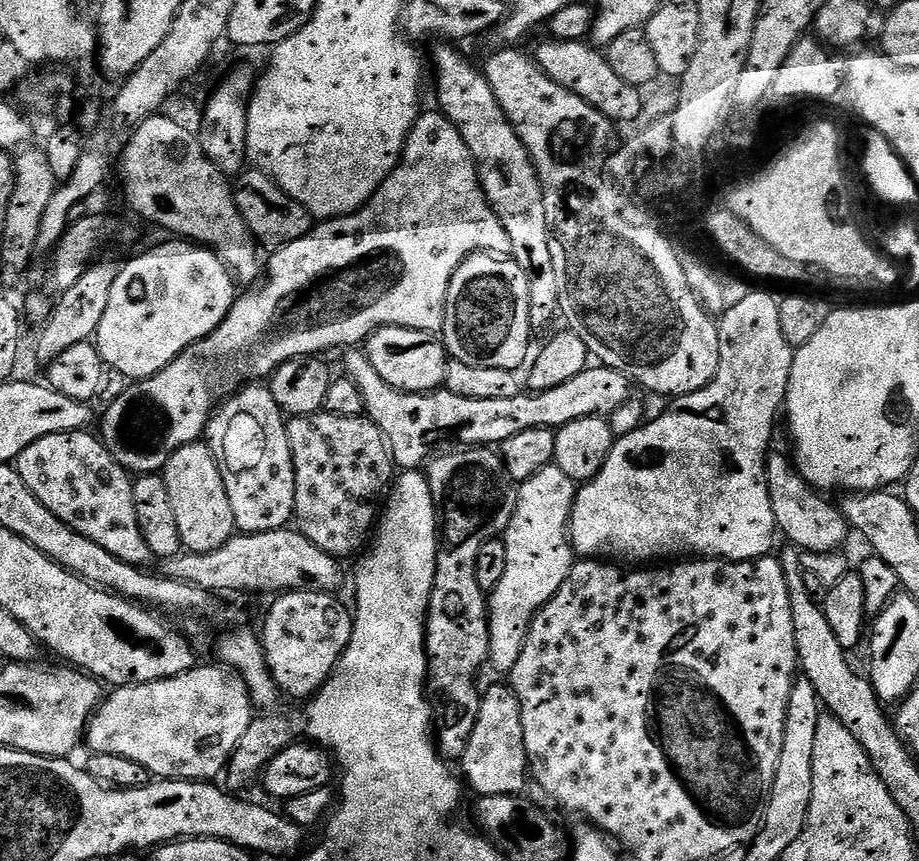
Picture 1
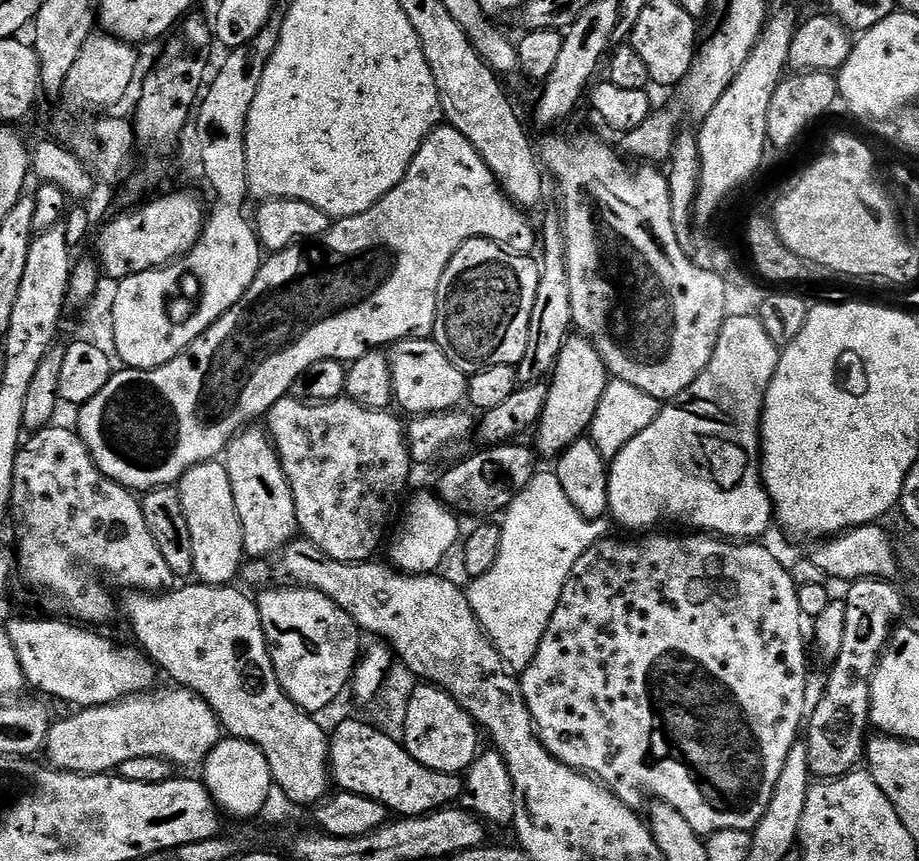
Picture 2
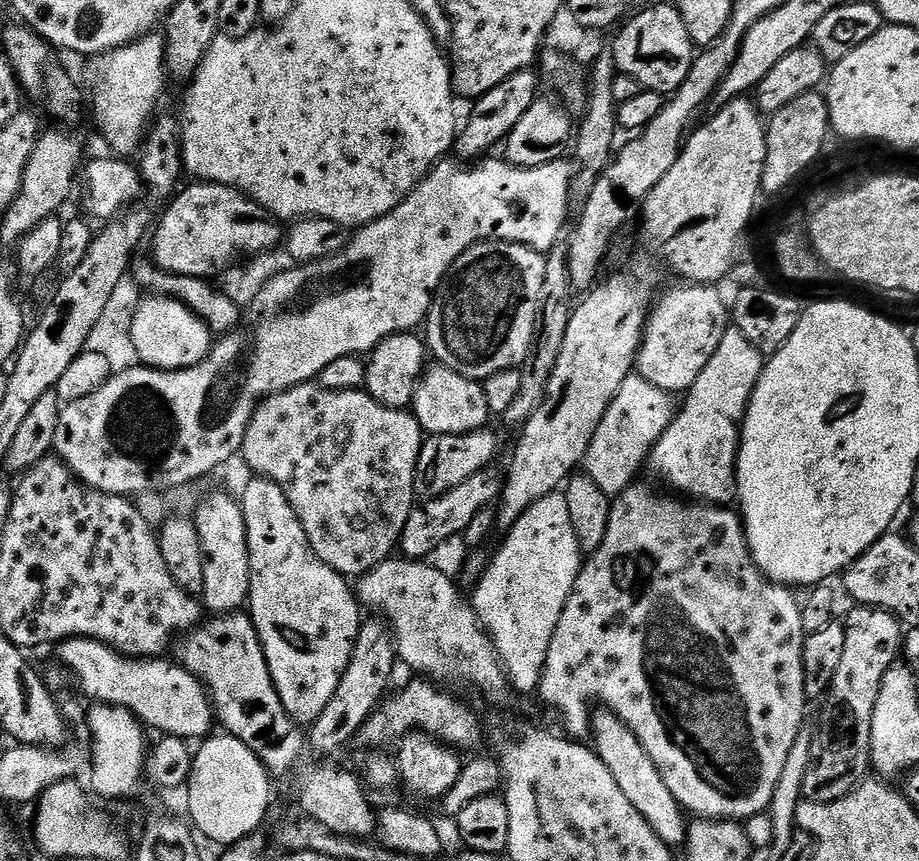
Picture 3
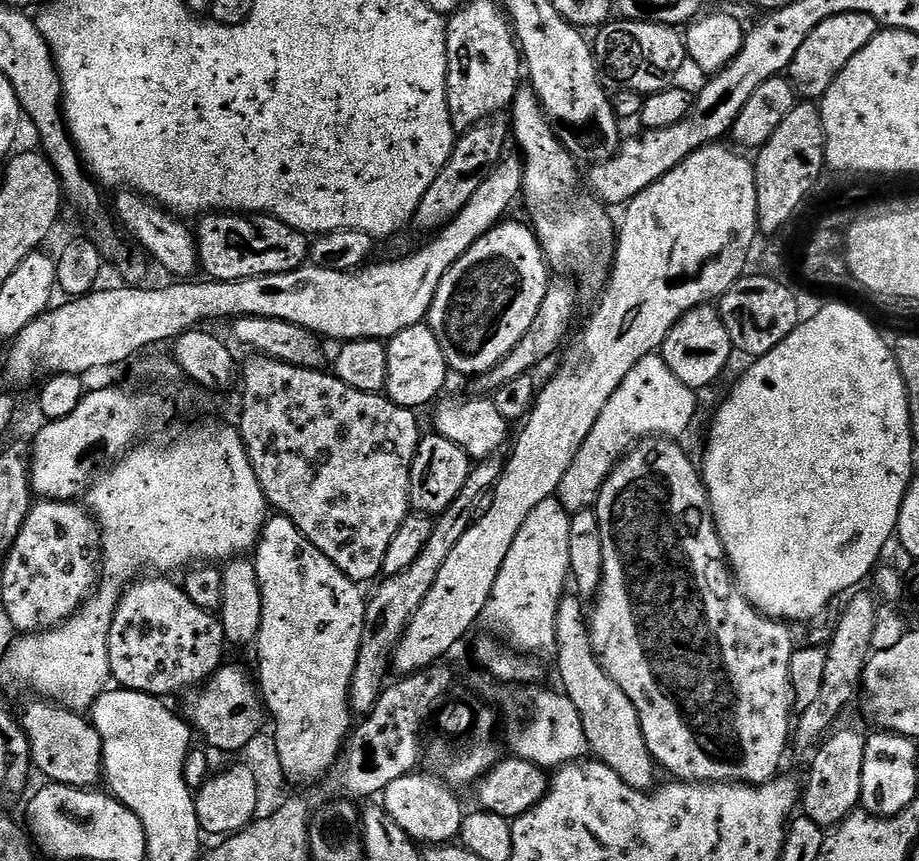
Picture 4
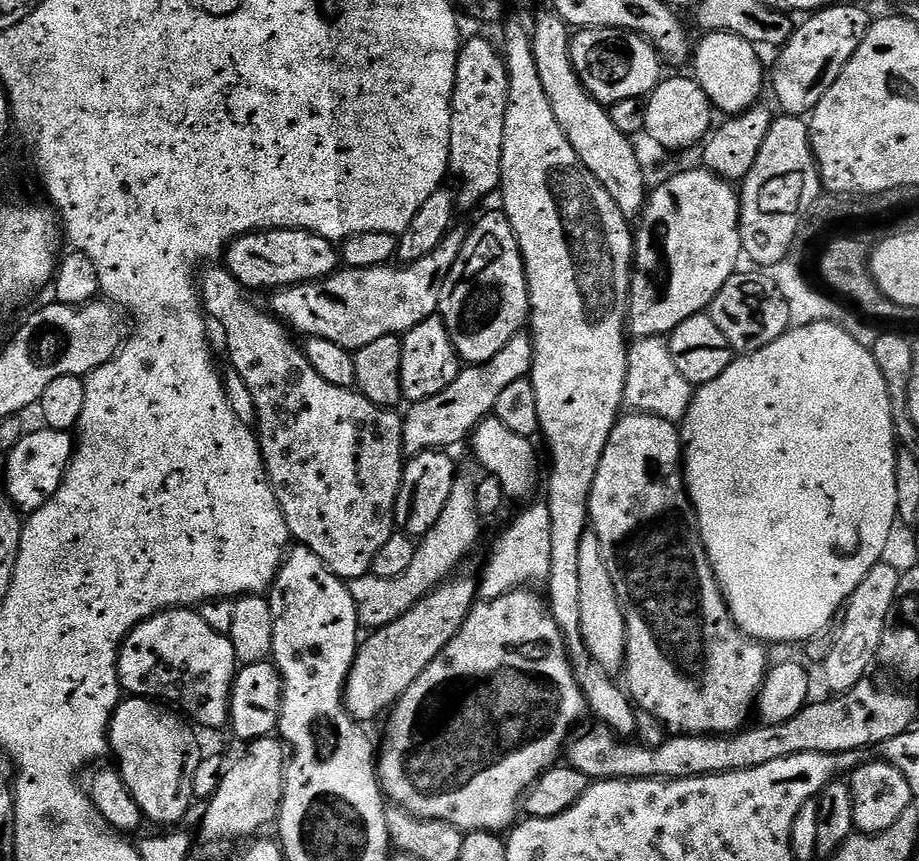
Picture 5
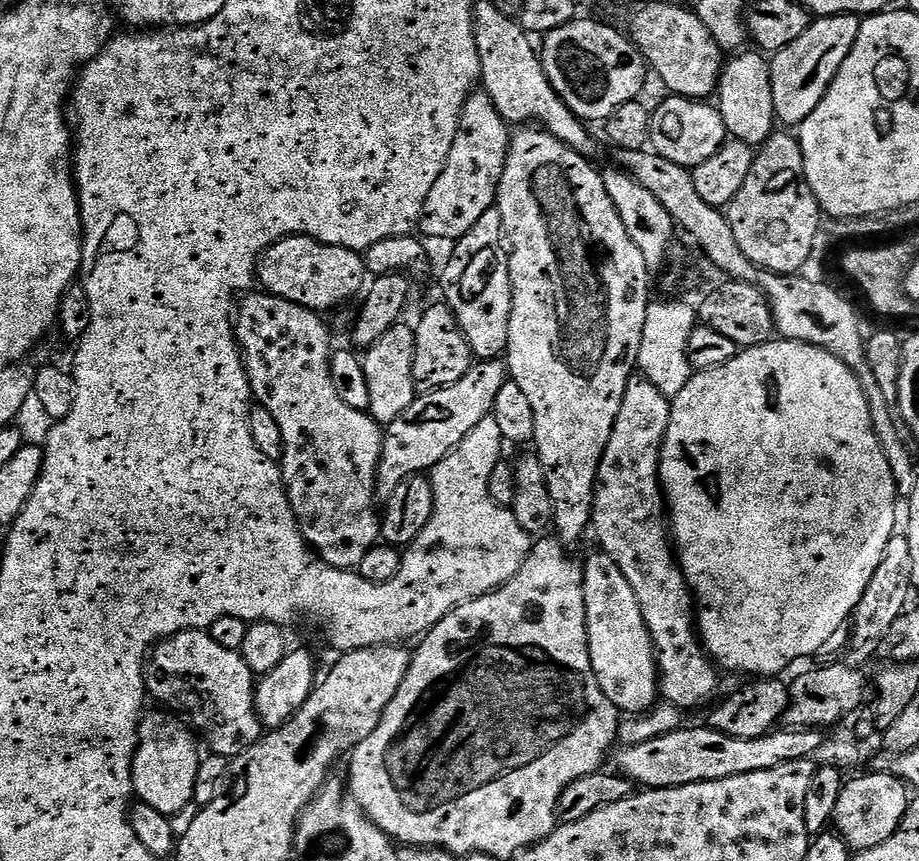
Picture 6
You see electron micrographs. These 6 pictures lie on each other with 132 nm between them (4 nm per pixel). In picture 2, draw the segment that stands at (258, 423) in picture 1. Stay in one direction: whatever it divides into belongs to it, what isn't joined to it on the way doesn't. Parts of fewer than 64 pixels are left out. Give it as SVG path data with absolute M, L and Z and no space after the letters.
M248 426L237 432L222 453L222 463L230 474L230 490L234 490L234 506L242 526L244 554L248 558L260 558L264 553L264 540L287 542L297 535L294 498L280 468L272 437L260 426Z

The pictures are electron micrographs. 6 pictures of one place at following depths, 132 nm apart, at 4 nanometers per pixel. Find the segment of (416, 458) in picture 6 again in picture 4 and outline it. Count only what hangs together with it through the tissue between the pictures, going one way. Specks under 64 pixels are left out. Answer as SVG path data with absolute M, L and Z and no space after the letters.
M556 279L549 283L546 298L542 298L542 306L538 306L538 314L534 318L534 322L530 322L530 330L526 330L522 342L518 342L518 346L514 346L514 350L510 350L510 354L506 358L502 358L502 362L498 362L498 366L494 366L471 381L473 393L495 394L502 386L506 386L506 382L514 382L514 378L529 375L536 370L532 368L538 367L547 356L552 356L559 350L560 343L564 340L564 334L572 324L572 315L576 312L578 288L571 279Z

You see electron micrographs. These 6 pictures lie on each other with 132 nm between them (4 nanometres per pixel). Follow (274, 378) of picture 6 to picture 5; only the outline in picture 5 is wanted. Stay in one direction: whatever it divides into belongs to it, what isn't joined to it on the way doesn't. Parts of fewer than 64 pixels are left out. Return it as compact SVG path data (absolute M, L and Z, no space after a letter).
M208 266L199 273L198 291L202 301L202 308L205 313L213 321L214 319L220 323L220 328L224 331L224 344L228 347L228 360L231 371L236 372L242 378L242 382L246 382L246 386L250 389L250 394L254 394L254 406L256 407L255 427L258 429L258 439L260 441L260 453L264 459L264 469L268 475L270 486L274 490L274 494L278 498L278 506L282 510L282 514L286 518L286 526L288 527L289 537L297 545L314 550L314 554L318 554L318 558L322 558L324 565L328 567L341 580L351 582L369 575L372 570L372 563L378 554L378 550L382 550L382 546L386 546L386 542L390 542L390 538L397 531L396 526L396 499L398 498L398 490L402 482L402 474L406 463L406 453L404 451L404 418L399 411L391 408L379 408L374 402L358 398L357 393L351 388L339 388L338 386L330 386L330 382L326 382L326 378L322 378L322 374L318 374L318 370L314 370L314 366L310 366L310 362L306 358L303 347L299 343L295 344L293 333L275 316L269 314L263 307L260 308L251 300L249 293L243 284L238 283L232 277L232 273L224 266Z

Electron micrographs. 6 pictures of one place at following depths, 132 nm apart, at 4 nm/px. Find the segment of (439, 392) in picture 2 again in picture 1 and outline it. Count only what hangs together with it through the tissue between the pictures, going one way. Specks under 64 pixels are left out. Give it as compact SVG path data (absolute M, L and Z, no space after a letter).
M380 328L366 341L370 366L385 382L403 392L435 392L443 385L449 355L439 335L413 328Z

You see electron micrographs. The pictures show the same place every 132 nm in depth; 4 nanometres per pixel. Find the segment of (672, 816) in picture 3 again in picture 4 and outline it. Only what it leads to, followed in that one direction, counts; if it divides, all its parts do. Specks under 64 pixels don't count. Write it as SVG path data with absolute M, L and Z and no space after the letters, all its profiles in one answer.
M566 594L560 599L554 653L556 672L560 675L559 687L563 695L568 696L578 709L591 755L601 764L610 766L610 770L614 770L614 774L618 774L618 778L622 778L626 786L651 789L657 783L658 765L644 741L638 710L634 710L634 702L630 702L630 698L622 694L614 678L610 678L610 674L606 674L606 670L600 665L592 645L592 636L588 633L590 620L586 615L586 604L584 608L583 603L585 601L576 594Z

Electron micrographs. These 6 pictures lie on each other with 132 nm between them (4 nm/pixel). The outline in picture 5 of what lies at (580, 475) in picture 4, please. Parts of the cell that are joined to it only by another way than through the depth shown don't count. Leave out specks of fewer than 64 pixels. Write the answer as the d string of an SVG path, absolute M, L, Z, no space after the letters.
M646 336L637 339L628 352L627 382L624 391L625 405L632 410L666 418L672 423L683 421L694 395L694 386L678 371L669 354L665 337Z

